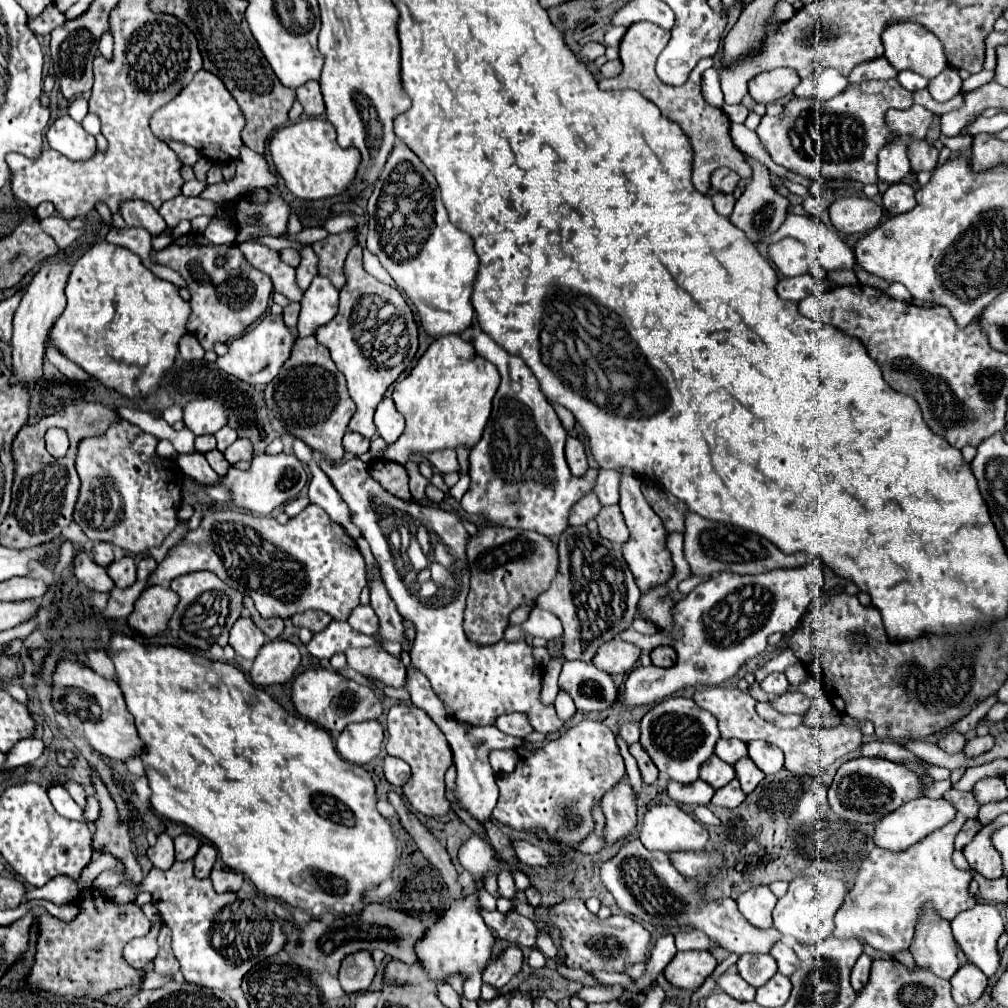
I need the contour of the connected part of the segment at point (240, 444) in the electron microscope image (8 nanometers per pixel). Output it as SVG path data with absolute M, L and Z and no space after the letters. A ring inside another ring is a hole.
M238 438L234 444L230 444L224 450L224 458L230 466L234 466L240 460L252 460L252 444L248 438Z

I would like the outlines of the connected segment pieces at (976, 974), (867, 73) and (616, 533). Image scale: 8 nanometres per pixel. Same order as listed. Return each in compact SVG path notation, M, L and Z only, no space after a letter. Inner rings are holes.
M964 964L952 976L950 982L952 982L952 998L954 998L954 1002L958 1006L966 1006L966 1004L974 1004L984 994L988 978L984 976L984 972L978 966Z
M882 56L882 58L876 58L872 62L864 62L864 64L856 66L852 70L852 74L848 76L848 82L862 82L862 80L870 80L870 78L890 80L896 76L898 76L898 72L894 70L894 66Z
M618 504L604 506L598 512L596 522L598 522L598 534L604 536L606 540L616 542L616 544L628 542L630 532L628 532L628 528L624 524L624 518L622 518L622 512L620 512L620 506Z

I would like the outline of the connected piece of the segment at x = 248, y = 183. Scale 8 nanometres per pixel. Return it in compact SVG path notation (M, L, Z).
M242 146L235 162L236 176L230 182L208 185L208 188L202 192L204 198L212 202L224 202L224 200L236 200L254 188L274 190L278 178L268 170L264 156L256 154L248 146Z

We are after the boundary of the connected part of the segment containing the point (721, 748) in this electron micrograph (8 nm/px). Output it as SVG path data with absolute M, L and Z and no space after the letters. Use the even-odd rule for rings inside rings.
M720 738L720 740L716 742L714 754L716 754L720 760L728 762L728 764L736 764L740 758L748 756L748 746L746 746L746 742L742 742L742 740L734 740L734 738L732 738L732 740L724 740L724 738Z

